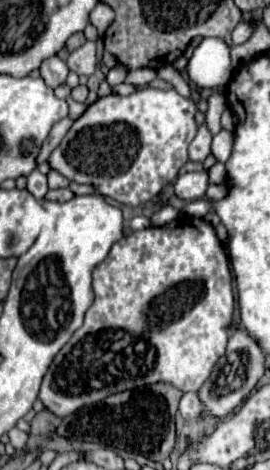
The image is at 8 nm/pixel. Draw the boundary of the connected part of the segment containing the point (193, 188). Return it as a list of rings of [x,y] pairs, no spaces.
[[[206,171],[184,173],[174,183],[174,193],[186,201],[202,199],[206,195],[206,189],[208,189],[208,173]]]

